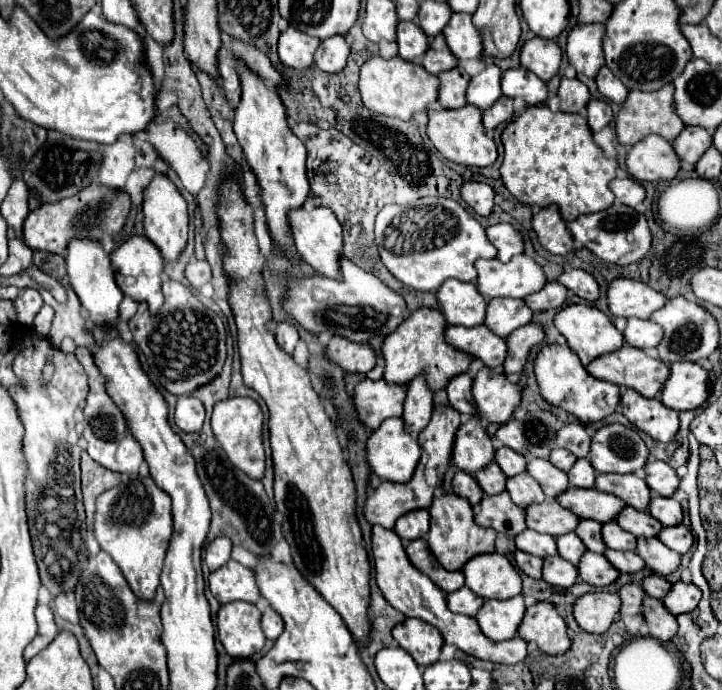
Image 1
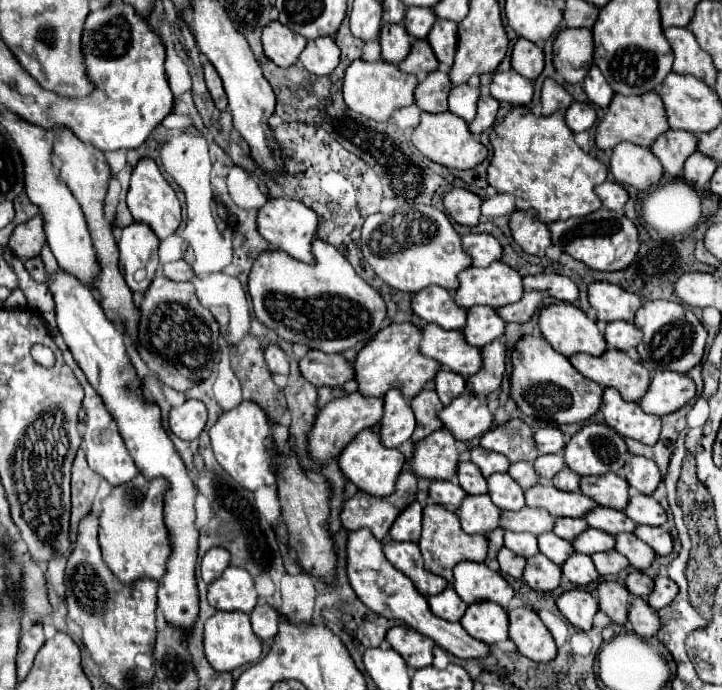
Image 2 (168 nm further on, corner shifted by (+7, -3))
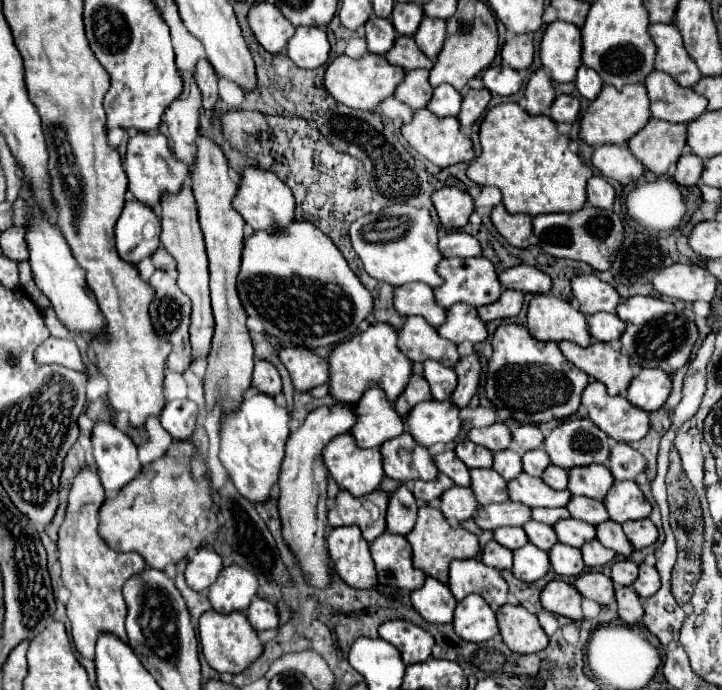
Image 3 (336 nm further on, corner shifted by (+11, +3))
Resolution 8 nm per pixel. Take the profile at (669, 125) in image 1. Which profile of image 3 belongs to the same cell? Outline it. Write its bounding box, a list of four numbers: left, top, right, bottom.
[580,82,648,146]

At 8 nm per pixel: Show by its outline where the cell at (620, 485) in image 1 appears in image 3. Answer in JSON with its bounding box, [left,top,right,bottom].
[568,464,614,500]

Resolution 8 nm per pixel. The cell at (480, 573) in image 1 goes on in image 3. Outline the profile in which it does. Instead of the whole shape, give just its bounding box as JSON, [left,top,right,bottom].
[448,560,508,610]

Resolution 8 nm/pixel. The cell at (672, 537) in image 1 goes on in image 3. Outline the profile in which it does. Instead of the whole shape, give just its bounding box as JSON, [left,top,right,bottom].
[622,518,658,550]

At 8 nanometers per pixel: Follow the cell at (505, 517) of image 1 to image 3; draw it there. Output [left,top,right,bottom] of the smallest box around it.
[440,486,478,526]

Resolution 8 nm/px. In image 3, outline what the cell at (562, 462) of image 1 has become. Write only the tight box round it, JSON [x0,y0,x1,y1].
[522,448,550,476]

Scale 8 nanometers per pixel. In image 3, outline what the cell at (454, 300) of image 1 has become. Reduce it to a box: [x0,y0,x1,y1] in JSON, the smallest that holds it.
[394,284,444,326]

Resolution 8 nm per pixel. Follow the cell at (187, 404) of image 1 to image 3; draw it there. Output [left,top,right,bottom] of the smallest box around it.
[160,400,198,440]

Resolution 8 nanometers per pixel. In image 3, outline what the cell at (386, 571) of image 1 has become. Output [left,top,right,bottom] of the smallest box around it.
[328,526,376,588]

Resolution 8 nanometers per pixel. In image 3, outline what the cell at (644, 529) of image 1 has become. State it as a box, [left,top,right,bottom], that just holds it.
[566,496,608,526]

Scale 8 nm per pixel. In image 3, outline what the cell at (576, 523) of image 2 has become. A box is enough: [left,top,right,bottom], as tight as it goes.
[532,508,568,526]

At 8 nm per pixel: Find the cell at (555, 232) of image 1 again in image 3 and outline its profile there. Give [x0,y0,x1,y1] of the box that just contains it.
[490,204,532,248]

